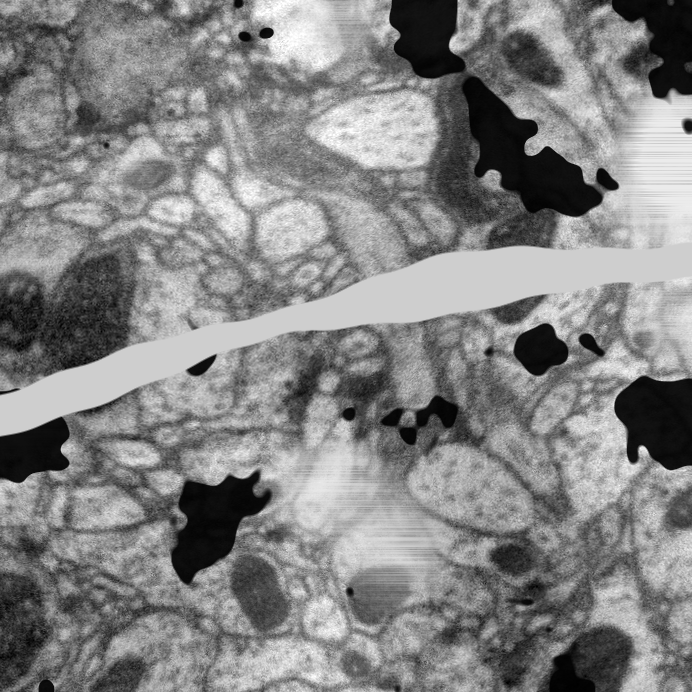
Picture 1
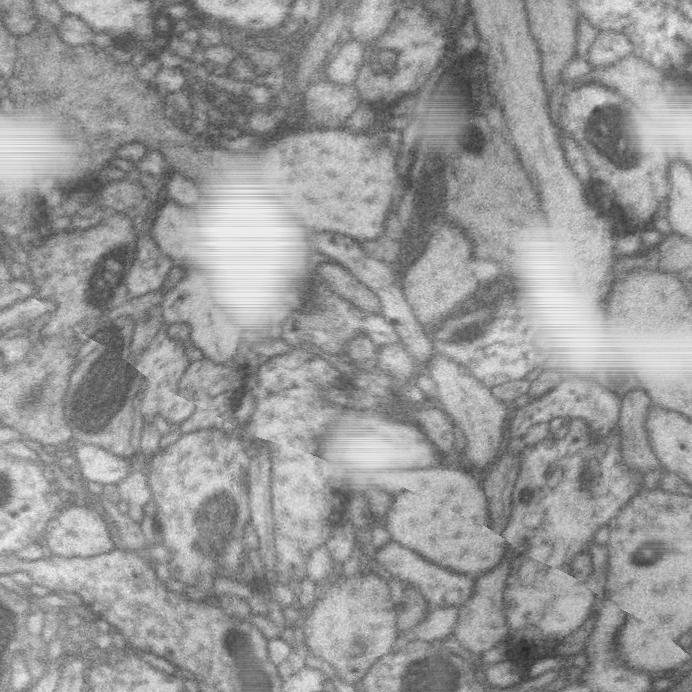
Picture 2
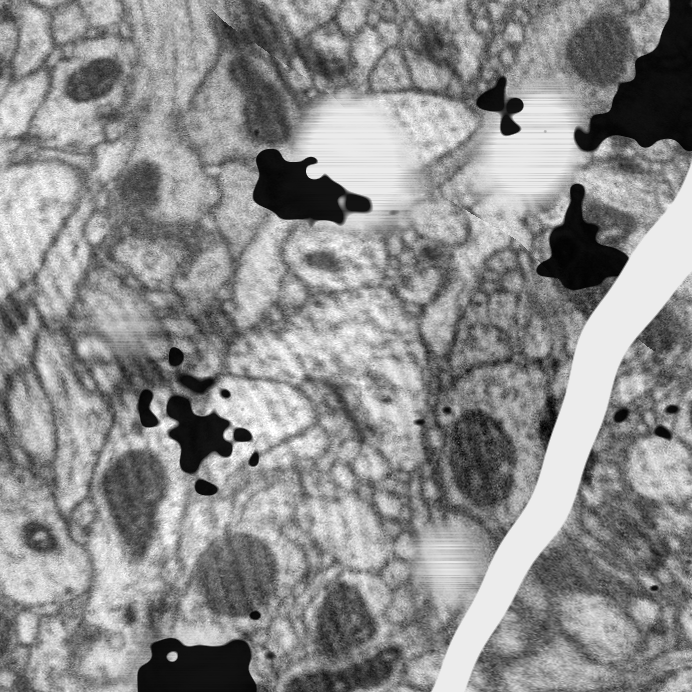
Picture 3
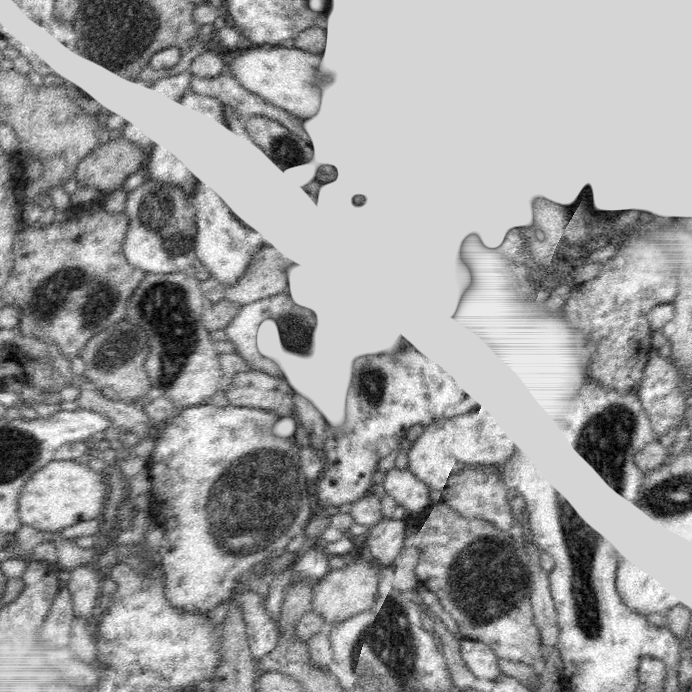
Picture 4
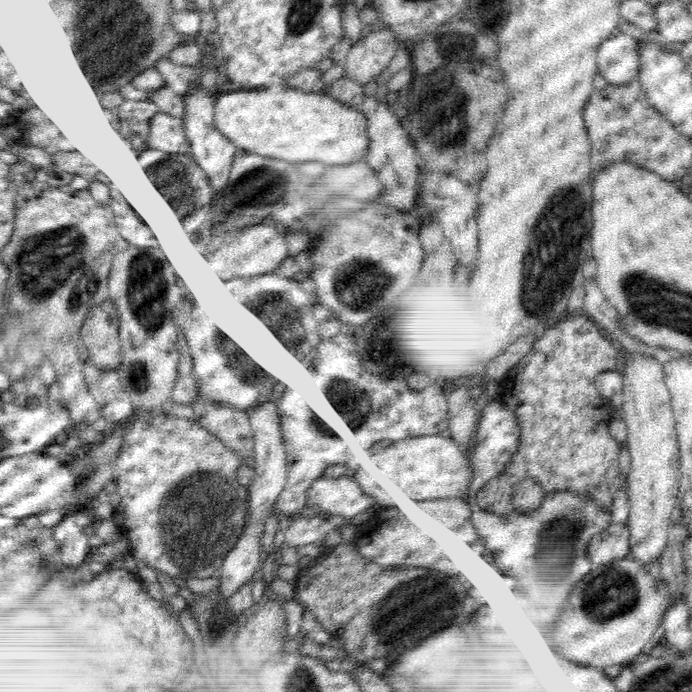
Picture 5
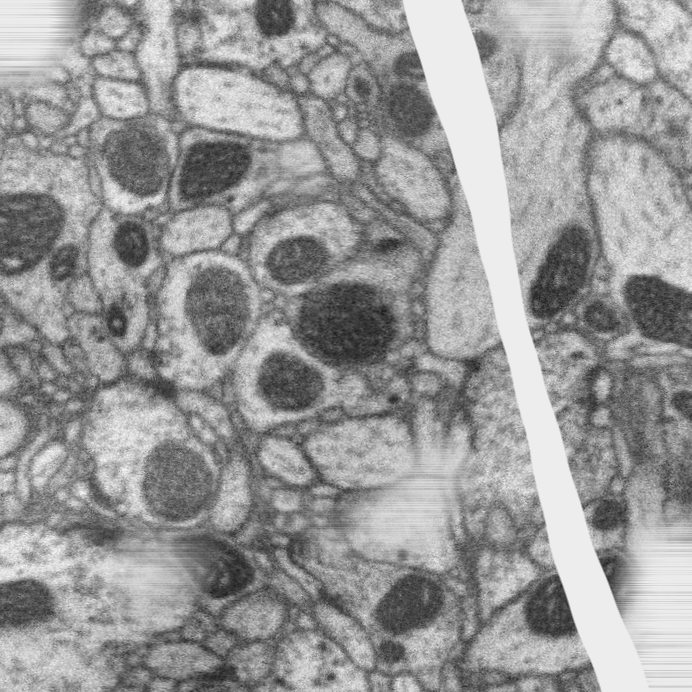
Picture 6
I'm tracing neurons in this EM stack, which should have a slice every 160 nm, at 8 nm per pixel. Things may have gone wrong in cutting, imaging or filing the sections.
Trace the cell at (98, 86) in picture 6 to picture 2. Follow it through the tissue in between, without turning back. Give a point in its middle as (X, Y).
(176, 230)

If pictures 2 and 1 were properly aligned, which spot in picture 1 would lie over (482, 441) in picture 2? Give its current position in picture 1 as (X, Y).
(499, 411)

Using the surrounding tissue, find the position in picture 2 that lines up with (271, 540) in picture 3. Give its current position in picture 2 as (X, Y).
(397, 655)

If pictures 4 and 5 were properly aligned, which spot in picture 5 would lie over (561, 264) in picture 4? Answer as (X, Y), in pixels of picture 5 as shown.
(510, 335)

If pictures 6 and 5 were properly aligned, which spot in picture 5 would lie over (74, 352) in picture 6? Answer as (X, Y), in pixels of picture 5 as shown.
(83, 401)

